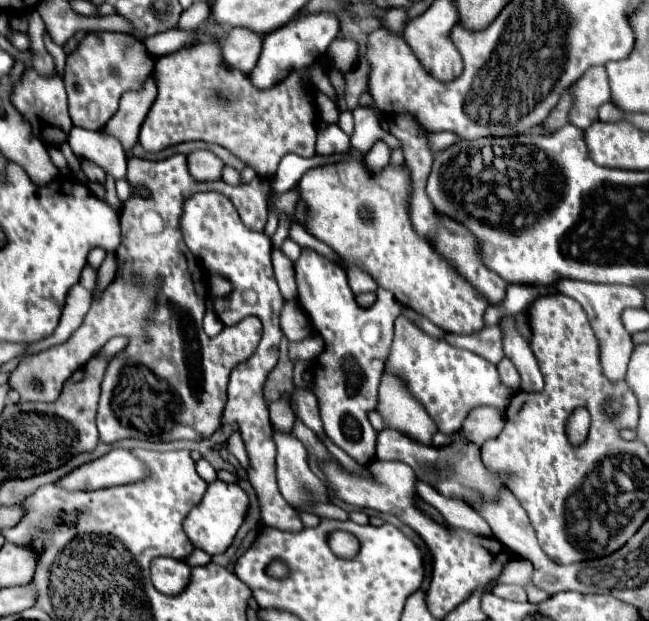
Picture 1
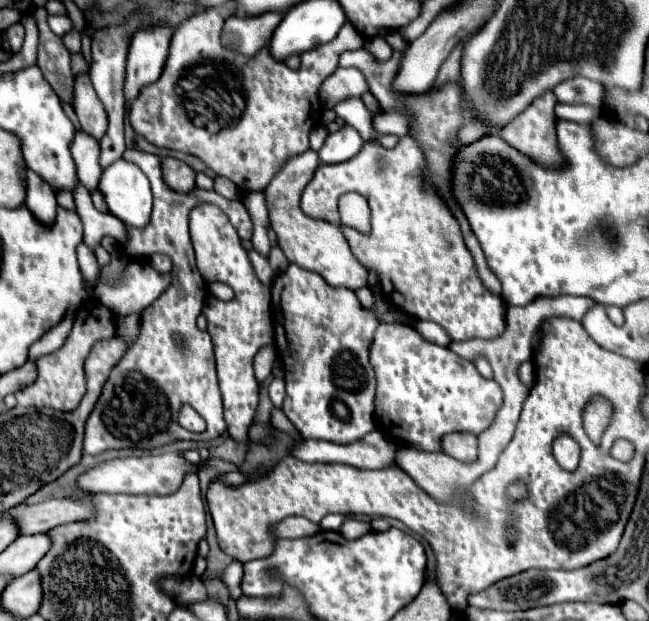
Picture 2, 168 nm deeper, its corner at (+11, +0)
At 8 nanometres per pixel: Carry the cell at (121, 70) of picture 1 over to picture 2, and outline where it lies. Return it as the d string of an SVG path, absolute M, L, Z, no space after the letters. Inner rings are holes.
M86 73L76 77L76 83L74 83L74 111L78 115L82 131L100 141L108 121L104 115L104 107L98 95L94 93L94 87Z

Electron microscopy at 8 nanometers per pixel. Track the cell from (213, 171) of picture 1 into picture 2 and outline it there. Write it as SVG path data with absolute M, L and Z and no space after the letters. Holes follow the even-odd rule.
M172 157L162 159L162 175L164 175L164 183L176 193L188 193L194 189L196 173L178 159Z

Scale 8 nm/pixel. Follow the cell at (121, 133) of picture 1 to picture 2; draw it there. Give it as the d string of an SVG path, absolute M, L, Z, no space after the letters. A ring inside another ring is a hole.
M152 25L134 33L126 61L124 95L128 103L136 99L144 85L154 83L162 75L168 59L170 39L172 27L166 25Z

